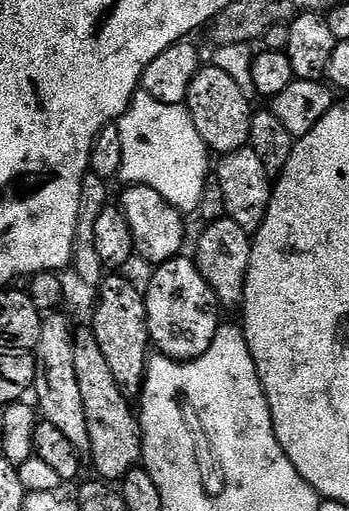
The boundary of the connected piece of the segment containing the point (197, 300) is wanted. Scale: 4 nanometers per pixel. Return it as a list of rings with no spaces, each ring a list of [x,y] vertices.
[[[179,256],[157,263],[153,267],[150,287],[144,290],[153,349],[161,357],[174,362],[191,362],[204,356],[204,352],[212,348],[212,340],[216,340],[218,327],[224,322],[216,292],[212,292],[208,280],[204,280],[197,261],[186,257]]]

